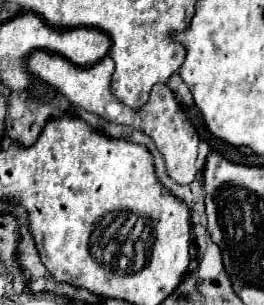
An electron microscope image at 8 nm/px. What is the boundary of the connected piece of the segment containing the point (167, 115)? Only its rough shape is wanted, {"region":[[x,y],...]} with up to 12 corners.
{"region":[[166,84],[118,124],[148,134],[178,184],[196,178],[198,134]]}

